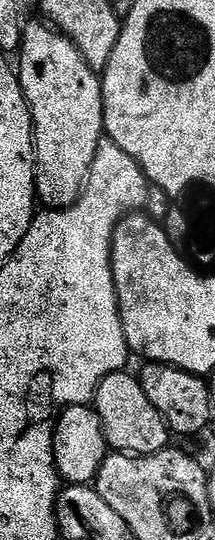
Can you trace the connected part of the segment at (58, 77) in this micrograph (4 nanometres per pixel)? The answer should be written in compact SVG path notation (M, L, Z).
M39 21L40 23L23 24L23 39L18 50L18 58L20 57L20 67L18 63L18 74L20 77L20 84L24 90L24 96L32 109L32 129L36 141L36 197L37 200L45 208L48 209L63 209L71 207L80 197L81 191L84 189L84 184L90 173L90 169L94 165L94 157L98 153L98 145L100 144L102 136L105 134L104 130L104 89L102 86L102 79L97 72L92 70L92 67L84 58L82 53L74 44L72 44L65 35L61 35L55 27L49 25L47 22Z

